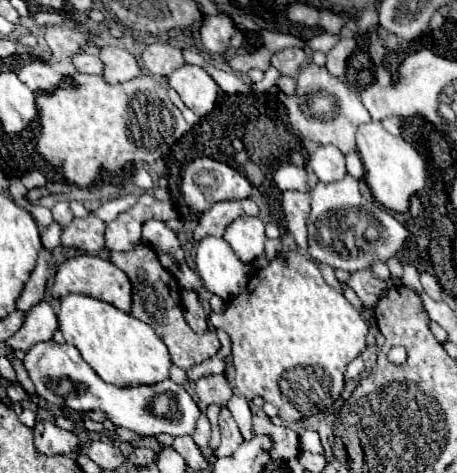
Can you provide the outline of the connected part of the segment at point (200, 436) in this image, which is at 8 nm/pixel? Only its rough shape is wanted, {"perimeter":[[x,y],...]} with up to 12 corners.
{"perimeter":[[206,412],[200,414],[198,428],[194,432],[194,442],[200,450],[208,448],[210,420]]}

